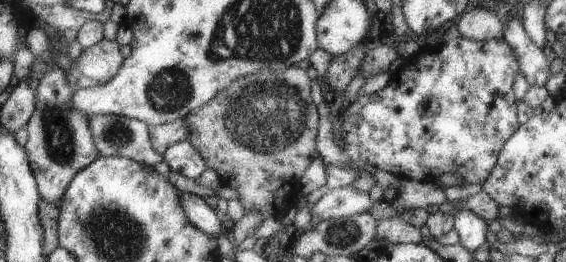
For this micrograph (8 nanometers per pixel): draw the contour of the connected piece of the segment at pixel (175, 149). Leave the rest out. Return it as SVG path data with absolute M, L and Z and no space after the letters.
M188 140L174 143L162 155L171 171L180 173L189 179L196 180L208 169L203 157Z

